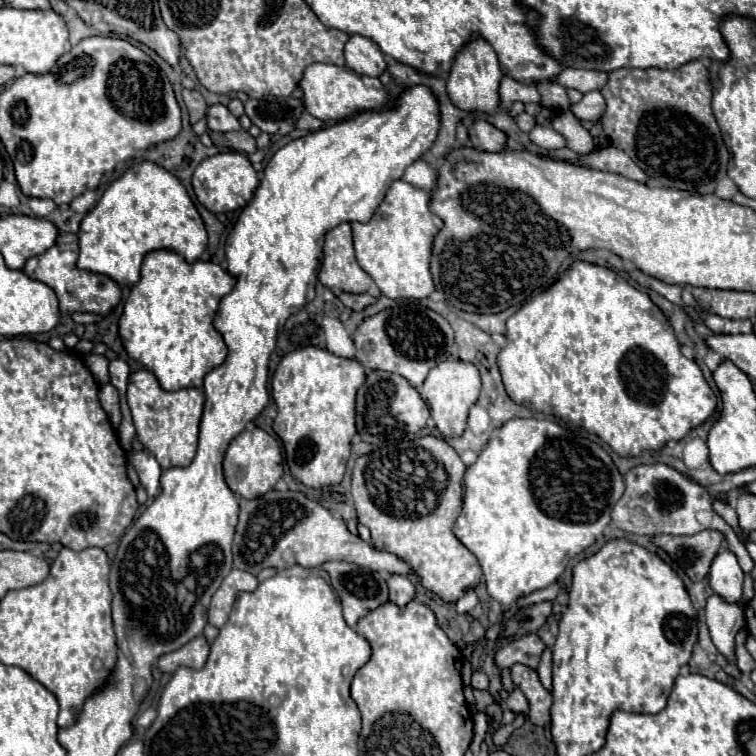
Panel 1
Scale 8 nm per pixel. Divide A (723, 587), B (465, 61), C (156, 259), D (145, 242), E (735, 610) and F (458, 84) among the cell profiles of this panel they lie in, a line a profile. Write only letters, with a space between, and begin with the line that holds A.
A
B F
C
D
E

